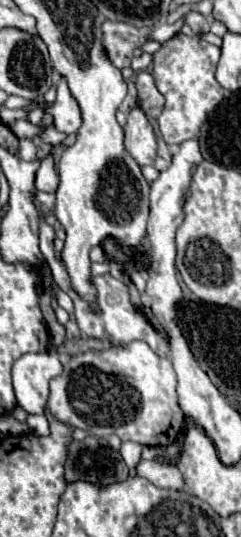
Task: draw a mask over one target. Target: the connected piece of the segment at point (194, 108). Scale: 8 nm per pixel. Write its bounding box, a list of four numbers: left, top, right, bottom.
[152,34,222,144]

